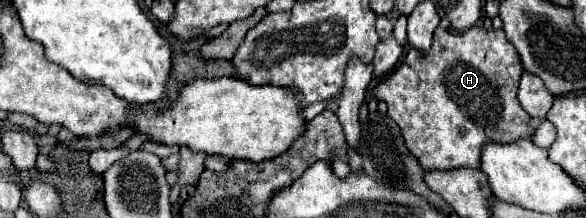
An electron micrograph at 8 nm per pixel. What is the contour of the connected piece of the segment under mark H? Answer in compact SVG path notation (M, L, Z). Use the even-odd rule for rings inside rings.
M437 26L431 50L427 54L421 54L419 50L409 48L403 62L373 88L373 94L375 98L383 98L387 102L387 114L395 122L399 122L405 144L421 162L421 166L437 170L479 168L483 144L515 142L533 134L533 128L527 126L531 116L521 108L517 100L521 74L521 58L515 46L505 38L503 30L485 30L481 26L471 26L465 32L457 32L453 28Z

